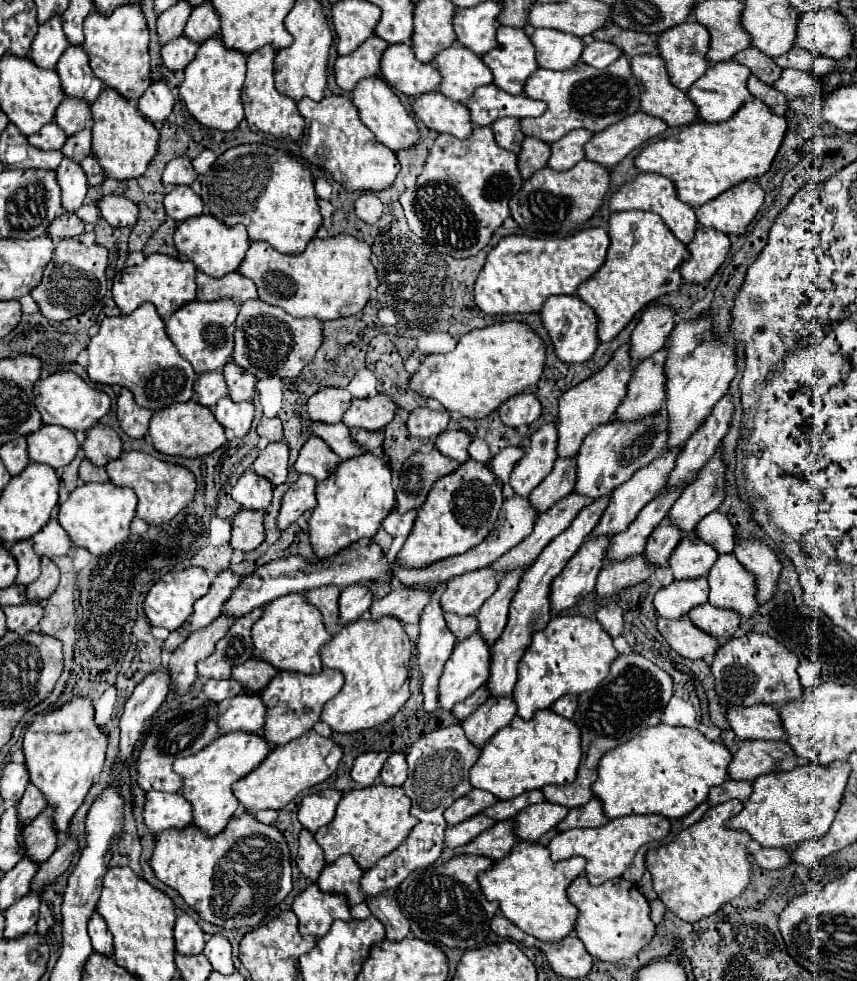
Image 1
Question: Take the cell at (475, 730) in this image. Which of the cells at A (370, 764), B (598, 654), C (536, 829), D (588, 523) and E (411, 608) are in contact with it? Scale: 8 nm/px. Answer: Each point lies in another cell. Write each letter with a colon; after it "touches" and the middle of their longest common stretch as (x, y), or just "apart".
A: apart
B: touches (514, 704)
C: apart
D: touches (500, 697)
E: apart

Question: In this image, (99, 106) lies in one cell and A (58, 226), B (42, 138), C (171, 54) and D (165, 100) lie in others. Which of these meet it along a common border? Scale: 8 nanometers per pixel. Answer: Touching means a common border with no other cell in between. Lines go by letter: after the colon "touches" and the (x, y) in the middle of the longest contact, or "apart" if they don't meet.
A: apart
B: apart
C: apart
D: touches (145, 116)

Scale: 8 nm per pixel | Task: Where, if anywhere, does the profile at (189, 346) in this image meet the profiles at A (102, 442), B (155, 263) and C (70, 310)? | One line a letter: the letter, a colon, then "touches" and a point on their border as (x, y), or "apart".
A: apart
B: touches (180, 307)
C: apart

